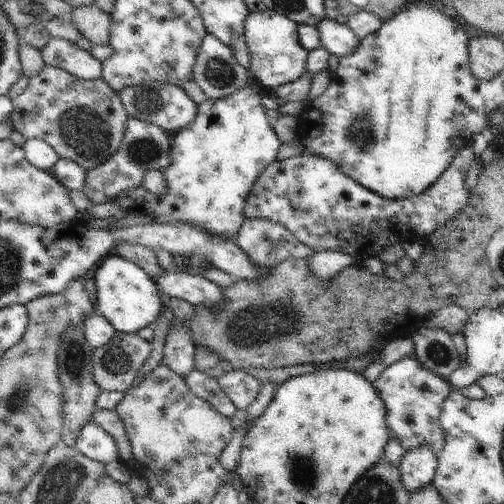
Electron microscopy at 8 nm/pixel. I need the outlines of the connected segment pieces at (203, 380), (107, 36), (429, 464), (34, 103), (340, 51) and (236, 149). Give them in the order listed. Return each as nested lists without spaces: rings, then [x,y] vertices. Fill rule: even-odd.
[[[196,367],[183,378],[188,388],[199,397],[206,399],[219,413],[230,420],[238,410],[233,400],[222,390],[219,382],[208,373],[198,370]]]
[[[94,3],[74,8],[71,12],[73,23],[86,40],[94,45],[107,45],[111,39],[111,14],[105,13]]]
[[[423,446],[405,453],[399,469],[403,487],[410,496],[421,491],[426,485],[432,484],[436,467],[437,456],[430,447]]]
[[[46,65],[29,80],[25,92],[13,99],[9,118],[26,139],[45,140],[61,158],[92,170],[104,164],[118,149],[130,118],[119,93],[102,77],[81,79],[60,67]]]
[[[324,17],[315,27],[319,32],[321,46],[331,55],[343,57],[354,52],[358,46],[360,38],[348,28],[348,25],[338,23],[336,19]]]
[[[247,84],[227,97],[207,99],[198,105],[197,118],[194,122],[178,132],[169,134],[172,140],[171,159],[169,167],[162,171],[166,194],[157,197],[140,185],[120,193],[113,200],[114,204],[122,212],[138,214],[138,216],[152,214],[153,223],[161,225],[188,223],[213,237],[220,237],[225,241],[234,240],[246,219],[243,210],[251,186],[262,171],[277,160],[281,148],[280,139],[276,136],[266,111],[262,106],[261,96]]]

